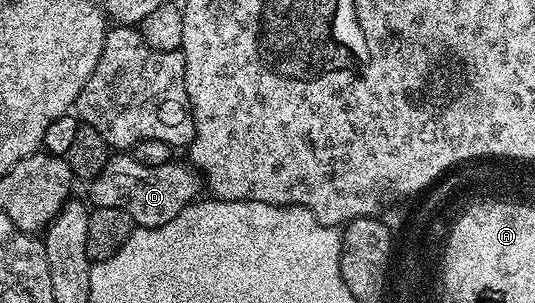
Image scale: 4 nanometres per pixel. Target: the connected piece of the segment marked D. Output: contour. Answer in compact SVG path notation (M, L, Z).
M112 155L100 174L90 181L91 204L98 209L114 207L126 211L137 226L153 229L162 223L170 223L174 215L181 213L187 205L197 200L202 181L197 170L187 164L169 163L158 167L146 167L130 155Z

